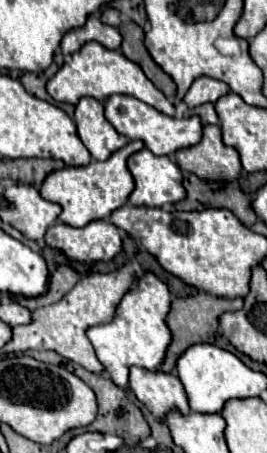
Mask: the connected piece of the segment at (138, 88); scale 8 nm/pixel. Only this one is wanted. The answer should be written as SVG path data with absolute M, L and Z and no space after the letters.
M86 43L80 51L72 55L70 63L64 63L62 69L48 81L48 93L58 103L72 103L76 105L82 97L94 97L98 101L106 101L110 95L130 95L136 97L164 115L174 117L176 107L170 103L160 89L154 87L154 83L144 75L140 65L132 63L122 55L122 51L110 51L106 47L100 47L100 43Z

